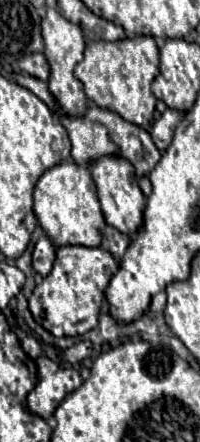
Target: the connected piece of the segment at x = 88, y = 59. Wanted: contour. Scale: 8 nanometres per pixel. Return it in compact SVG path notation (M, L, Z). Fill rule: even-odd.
M133 36L117 42L89 42L85 58L75 68L75 76L83 82L85 94L93 104L109 108L127 122L143 128L153 122L157 98L151 92L151 82L159 76L159 50L153 36Z

